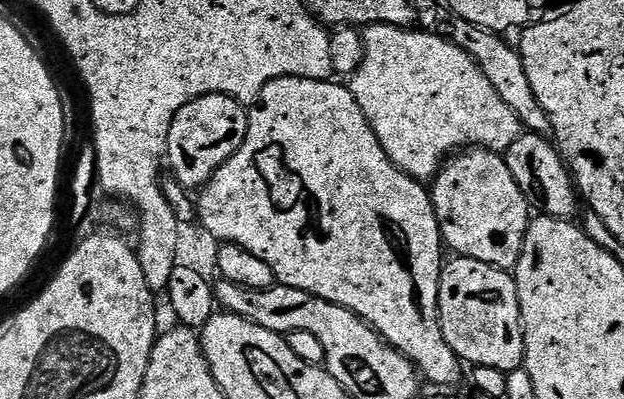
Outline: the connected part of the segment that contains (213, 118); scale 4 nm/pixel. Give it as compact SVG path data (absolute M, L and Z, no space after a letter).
M224 94L201 96L175 114L167 137L166 165L171 165L174 181L195 192L207 185L211 177L245 144L251 119L244 103Z

